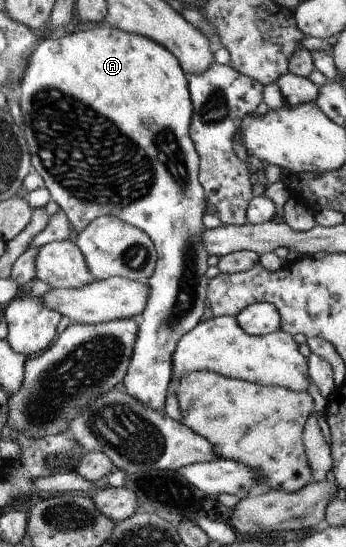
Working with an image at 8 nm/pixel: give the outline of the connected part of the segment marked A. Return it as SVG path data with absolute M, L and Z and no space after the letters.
M104 22L84 26L83 28L75 28L70 30L68 35L64 35L59 39L45 37L40 40L36 49L29 56L29 62L19 83L21 91L19 106L22 109L22 113L24 113L22 129L25 133L27 148L31 153L32 170L37 171L42 176L51 198L58 203L60 209L67 215L74 231L79 234L87 225L90 225L91 221L100 216L116 216L123 222L146 232L155 245L157 251L155 272L150 279L145 281L150 286L150 295L145 310L138 319L139 328L136 343L133 347L130 365L120 386L133 398L136 398L136 401L140 401L142 405L161 414L165 413L164 402L166 401L167 387L173 375L174 350L178 340L184 337L191 329L194 329L194 326L198 325L201 322L200 319L204 317L209 284L206 270L209 267L207 259L210 253L203 242L203 233L206 228L202 222L202 216L211 208L207 201L205 189L199 180L201 159L189 134L189 127L193 120L193 105L188 84L188 75L181 68L178 58L172 55L168 48L143 35L125 32Z

